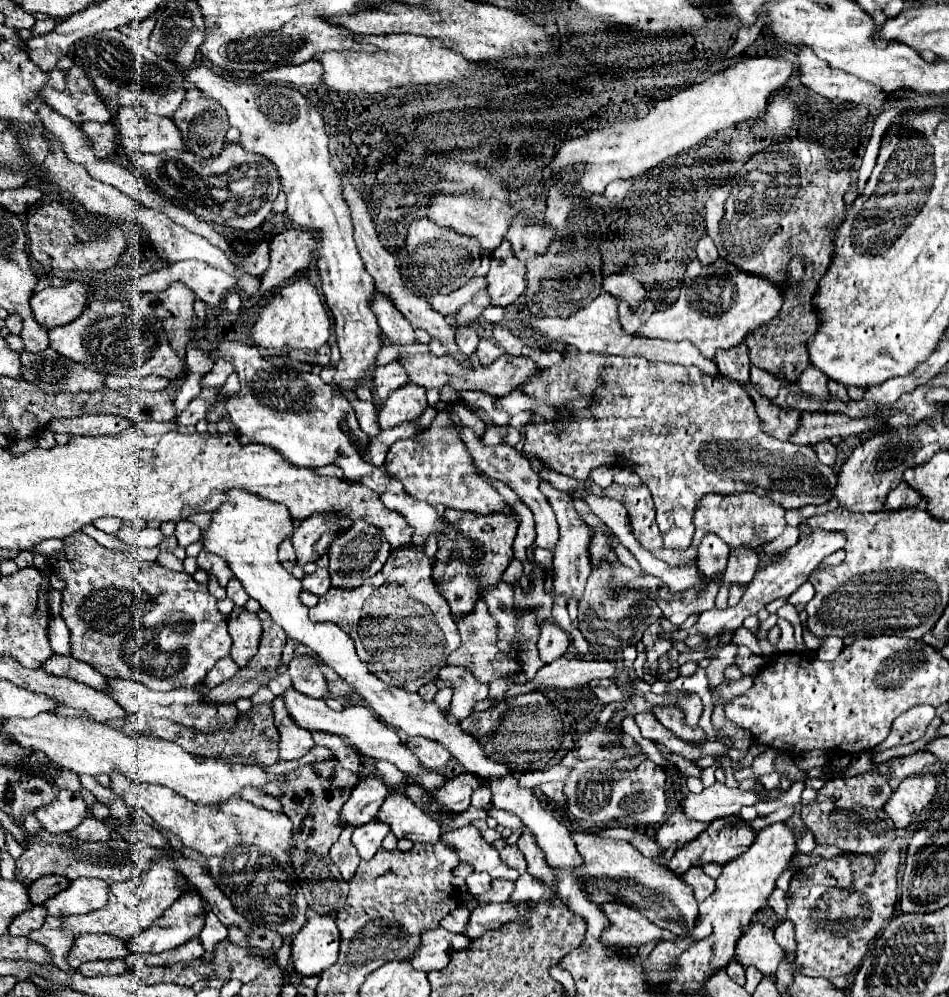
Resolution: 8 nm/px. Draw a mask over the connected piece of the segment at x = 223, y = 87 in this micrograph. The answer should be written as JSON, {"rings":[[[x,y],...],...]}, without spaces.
{"rings":[[[195,64],[189,70],[185,70],[183,74],[191,84],[195,84],[201,92],[205,92],[209,98],[217,100],[227,110],[229,124],[239,128],[241,146],[245,150],[261,154],[275,164],[281,190],[287,194],[287,212],[285,214],[295,224],[315,232],[323,240],[323,244],[319,246],[317,268],[321,274],[321,290],[325,296],[325,304],[329,306],[329,310],[335,318],[335,338],[337,338],[337,346],[341,352],[341,360],[337,364],[337,376],[333,380],[337,382],[337,386],[353,388],[355,380],[361,378],[361,386],[373,388],[371,366],[375,364],[375,356],[383,346],[381,336],[379,336],[381,328],[371,310],[371,296],[375,292],[375,284],[373,284],[373,276],[369,276],[369,272],[365,270],[363,260],[361,260],[355,240],[353,240],[353,222],[351,222],[349,204],[345,204],[345,200],[341,196],[341,178],[331,164],[329,138],[325,134],[325,126],[323,126],[323,118],[321,118],[319,110],[305,96],[301,96],[297,90],[293,90],[289,86],[285,86],[285,90],[269,90],[269,84],[259,86],[257,82],[235,82],[235,80],[215,74],[211,68],[207,68],[203,64]]]}

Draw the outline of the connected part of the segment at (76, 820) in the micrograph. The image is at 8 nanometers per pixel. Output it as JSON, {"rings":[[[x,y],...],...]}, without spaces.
{"rings":[[[61,790],[59,798],[51,806],[39,808],[35,816],[41,820],[47,832],[61,834],[61,832],[71,832],[73,828],[77,828],[81,820],[85,818],[85,810],[87,806],[79,792]]]}

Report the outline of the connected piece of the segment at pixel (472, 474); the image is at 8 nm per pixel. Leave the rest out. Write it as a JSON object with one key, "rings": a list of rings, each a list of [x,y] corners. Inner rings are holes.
{"rings":[[[443,410],[425,432],[407,440],[397,440],[389,448],[383,468],[389,476],[395,476],[395,480],[403,482],[409,496],[413,496],[415,500],[425,500],[431,506],[443,504],[445,508],[455,508],[477,516],[487,516],[493,512],[501,512],[507,516],[515,514],[515,510],[491,486],[491,482],[481,476],[479,470],[471,464],[471,456],[465,450],[465,444],[449,426]]]}

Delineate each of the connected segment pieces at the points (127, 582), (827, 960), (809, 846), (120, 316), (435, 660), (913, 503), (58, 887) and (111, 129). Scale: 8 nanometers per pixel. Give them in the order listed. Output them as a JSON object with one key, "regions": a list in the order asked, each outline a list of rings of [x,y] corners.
{"regions":[[[[75,532],[73,536],[69,536],[65,540],[81,540],[81,542],[79,544],[63,544],[63,548],[59,552],[53,552],[49,558],[51,558],[53,572],[65,582],[63,602],[61,602],[61,618],[65,620],[65,624],[67,624],[67,628],[71,632],[71,656],[75,660],[91,664],[97,672],[101,672],[103,676],[109,676],[109,678],[127,678],[127,680],[137,680],[137,682],[141,682],[141,684],[145,684],[149,688],[173,690],[173,688],[179,688],[179,686],[185,686],[185,688],[197,686],[205,678],[205,674],[217,664],[217,660],[221,660],[221,658],[225,658],[229,654],[231,636],[227,632],[227,622],[223,620],[223,616],[217,610],[217,598],[209,594],[207,586],[197,584],[193,580],[193,576],[189,576],[185,572],[173,572],[173,570],[169,570],[169,568],[165,568],[161,564],[139,562],[127,552],[115,552],[115,550],[109,550],[109,548],[103,548],[101,544],[93,542],[83,532]]],[[[895,842],[885,844],[877,856],[853,856],[839,854],[829,860],[821,860],[807,868],[801,868],[793,874],[787,900],[787,918],[795,928],[795,968],[809,978],[833,978],[847,976],[859,968],[861,960],[867,954],[869,942],[889,924],[895,904],[897,904],[897,868],[899,868],[901,848],[895,848]]],[[[809,830],[805,834],[801,834],[801,836],[797,836],[796,843],[798,852],[805,854],[810,854],[817,845],[813,834]]],[[[107,298],[91,300],[83,314],[71,324],[49,330],[49,346],[61,356],[85,364],[107,376],[181,376],[183,358],[169,346],[161,320],[143,316],[139,310]]],[[[403,548],[403,550],[395,550],[393,556],[389,556],[389,560],[385,562],[383,570],[377,572],[373,578],[367,578],[361,586],[353,588],[353,590],[347,590],[347,588],[331,588],[325,596],[319,598],[319,604],[309,608],[309,620],[315,620],[315,622],[333,622],[337,624],[341,630],[347,632],[347,636],[355,642],[355,650],[357,650],[357,656],[367,662],[369,666],[369,672],[373,672],[375,676],[381,676],[381,674],[395,674],[395,672],[421,672],[421,674],[427,674],[427,676],[433,676],[437,674],[445,664],[447,664],[447,656],[459,648],[461,644],[461,638],[459,638],[459,632],[457,632],[457,624],[453,622],[451,618],[451,612],[449,612],[449,606],[445,600],[441,600],[439,596],[439,590],[437,590],[437,584],[433,582],[431,578],[431,570],[433,570],[433,560],[419,548]]],[[[901,482],[897,488],[893,488],[889,494],[887,494],[887,500],[885,500],[885,510],[889,512],[897,512],[897,510],[903,510],[903,508],[917,508],[921,502],[921,496],[905,482]]],[[[51,874],[51,876],[41,876],[39,880],[35,880],[31,886],[29,886],[29,900],[33,906],[37,904],[43,904],[47,898],[55,896],[57,892],[61,892],[63,888],[69,886],[69,880],[65,876],[57,876],[57,874]]],[[[83,122],[81,130],[85,130],[85,136],[89,136],[89,140],[93,144],[93,152],[95,152],[97,158],[103,160],[115,150],[115,146],[117,146],[117,142],[115,142],[117,130],[115,130],[115,126],[111,122],[105,122],[105,124]]]]}

